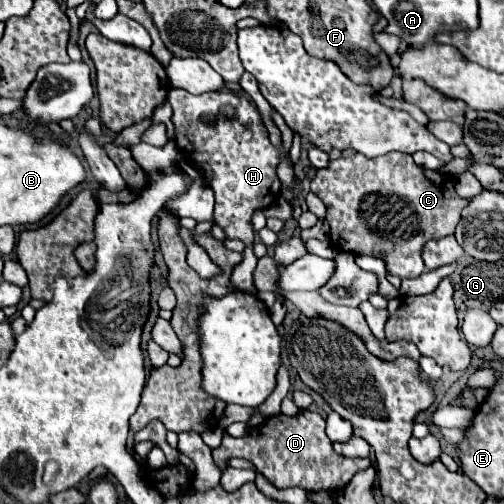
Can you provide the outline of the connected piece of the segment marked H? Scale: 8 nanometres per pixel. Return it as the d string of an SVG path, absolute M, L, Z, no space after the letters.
M170 90L168 102L174 108L172 120L176 126L176 146L180 154L204 170L202 178L212 186L216 194L216 224L224 228L228 238L246 242L246 250L242 252L244 262L232 272L232 284L238 290L256 296L258 290L254 288L252 272L258 260L252 254L252 214L256 210L268 208L280 196L282 184L276 176L276 166L290 152L294 134L288 130L288 126L284 126L280 114L273 112L273 122L282 134L282 146L272 146L260 110L248 98L236 96L232 92L206 92L194 96L186 90Z

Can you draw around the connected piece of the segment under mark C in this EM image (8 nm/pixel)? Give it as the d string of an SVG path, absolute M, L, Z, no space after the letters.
M388 152L386 156L380 156L380 158L364 158L362 154L342 154L342 158L338 160L332 160L328 168L324 170L318 170L316 172L316 178L312 180L312 192L326 204L328 212L326 212L326 220L330 224L330 242L336 250L340 252L352 252L352 254L364 254L364 256L372 256L372 250L384 250L384 254L388 254L388 270L390 274L398 276L398 278L416 278L424 272L424 262L422 262L422 246L432 240L432 238L444 238L448 234L454 234L454 228L456 224L460 222L460 212L462 208L466 208L470 204L472 198L462 198L456 194L454 190L454 178L452 176L446 176L442 172L432 172L432 170L426 170L426 168L420 168L412 156L408 154L400 154L400 152Z

